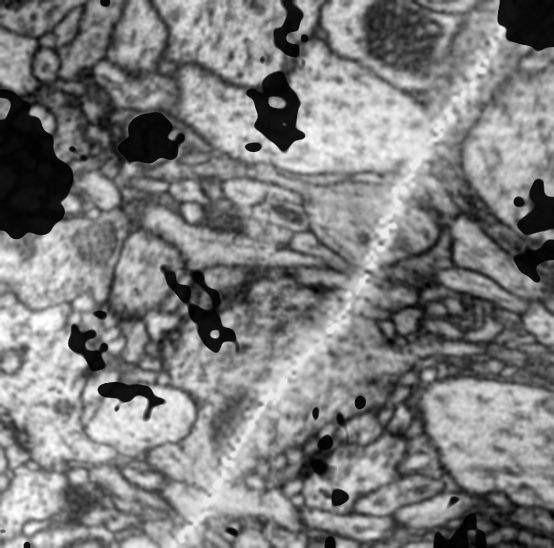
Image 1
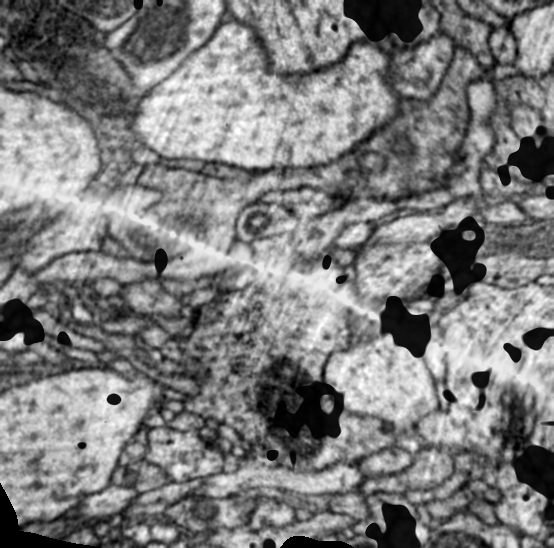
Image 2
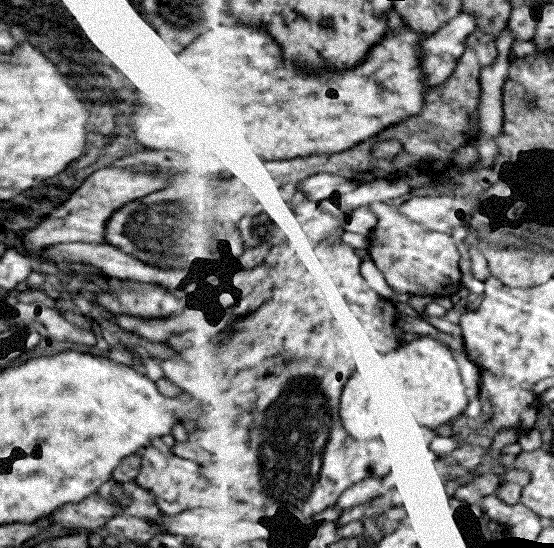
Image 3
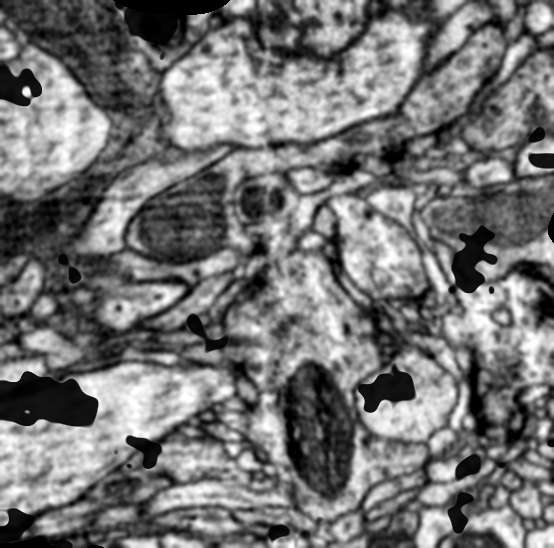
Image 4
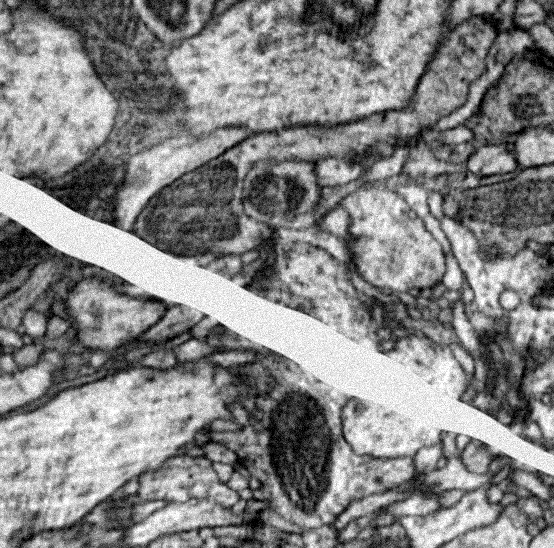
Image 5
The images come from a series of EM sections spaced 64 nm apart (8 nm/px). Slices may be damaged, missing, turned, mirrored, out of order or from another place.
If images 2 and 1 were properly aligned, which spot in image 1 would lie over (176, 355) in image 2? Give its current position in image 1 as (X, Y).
(382, 341)

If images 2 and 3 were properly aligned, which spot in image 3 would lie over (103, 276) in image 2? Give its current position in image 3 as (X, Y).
(100, 268)

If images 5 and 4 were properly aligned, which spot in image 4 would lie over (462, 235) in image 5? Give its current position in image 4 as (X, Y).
(447, 248)

